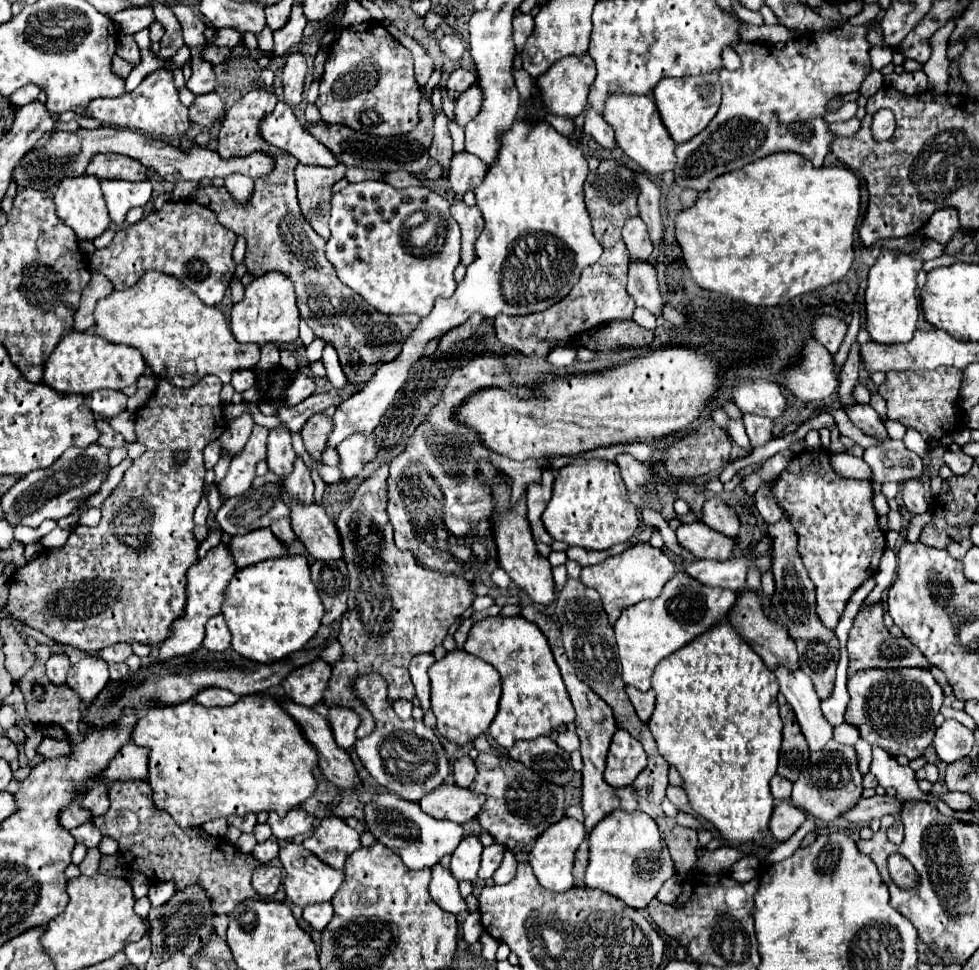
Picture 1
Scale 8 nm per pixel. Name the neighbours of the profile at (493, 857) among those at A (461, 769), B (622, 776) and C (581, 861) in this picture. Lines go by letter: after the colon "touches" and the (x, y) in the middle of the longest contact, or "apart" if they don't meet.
A: apart
B: apart
C: apart

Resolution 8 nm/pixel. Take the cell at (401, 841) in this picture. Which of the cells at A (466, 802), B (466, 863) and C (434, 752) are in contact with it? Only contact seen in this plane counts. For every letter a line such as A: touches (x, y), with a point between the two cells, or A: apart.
A: touches (435, 817)
B: touches (457, 846)
C: touches (400, 796)

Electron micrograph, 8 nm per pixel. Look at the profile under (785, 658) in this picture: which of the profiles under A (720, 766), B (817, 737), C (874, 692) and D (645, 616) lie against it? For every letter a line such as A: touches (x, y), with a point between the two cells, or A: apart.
A: touches (749, 645)
B: touches (787, 669)
C: apart
D: touches (733, 605)

